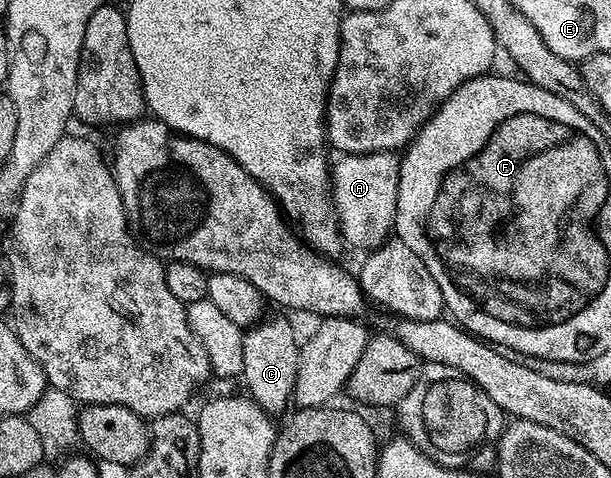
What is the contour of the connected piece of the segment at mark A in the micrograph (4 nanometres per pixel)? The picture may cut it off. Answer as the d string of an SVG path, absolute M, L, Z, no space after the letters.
M373 151L363 155L335 158L330 175L330 190L343 240L369 253L391 238L396 217L396 199L400 185L401 158L392 151Z

